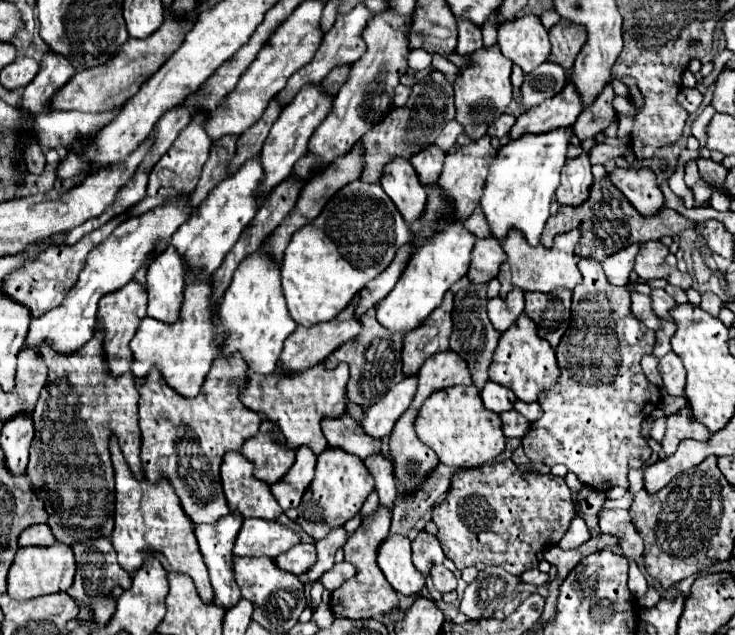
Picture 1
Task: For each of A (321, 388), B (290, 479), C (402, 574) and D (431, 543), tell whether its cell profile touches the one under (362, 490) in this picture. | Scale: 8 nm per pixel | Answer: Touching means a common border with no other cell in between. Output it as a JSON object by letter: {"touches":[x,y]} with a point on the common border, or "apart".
{"A":{"touches":[322,450]},"B":{"touches":[307,487]},"C":"apart","D":"apart"}

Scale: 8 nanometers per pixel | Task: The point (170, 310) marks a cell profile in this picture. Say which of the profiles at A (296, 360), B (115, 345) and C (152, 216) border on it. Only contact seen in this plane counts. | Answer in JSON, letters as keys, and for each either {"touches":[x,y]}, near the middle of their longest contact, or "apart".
{"A":"apart","B":{"touches":[147,300]},"C":{"touches":[150,260]}}

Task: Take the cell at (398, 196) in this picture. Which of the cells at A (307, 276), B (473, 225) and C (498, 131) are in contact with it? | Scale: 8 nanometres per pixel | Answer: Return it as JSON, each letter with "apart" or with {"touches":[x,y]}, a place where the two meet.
{"A":{"touches":[393,203]},"B":"apart","C":"apart"}

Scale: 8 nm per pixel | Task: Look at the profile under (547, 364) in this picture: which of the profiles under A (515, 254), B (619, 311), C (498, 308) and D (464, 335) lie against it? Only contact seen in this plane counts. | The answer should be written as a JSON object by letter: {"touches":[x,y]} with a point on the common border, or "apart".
{"A":"apart","B":{"touches":[557,379]},"C":{"touches":[513,323]},"D":{"touches":[493,355]}}

